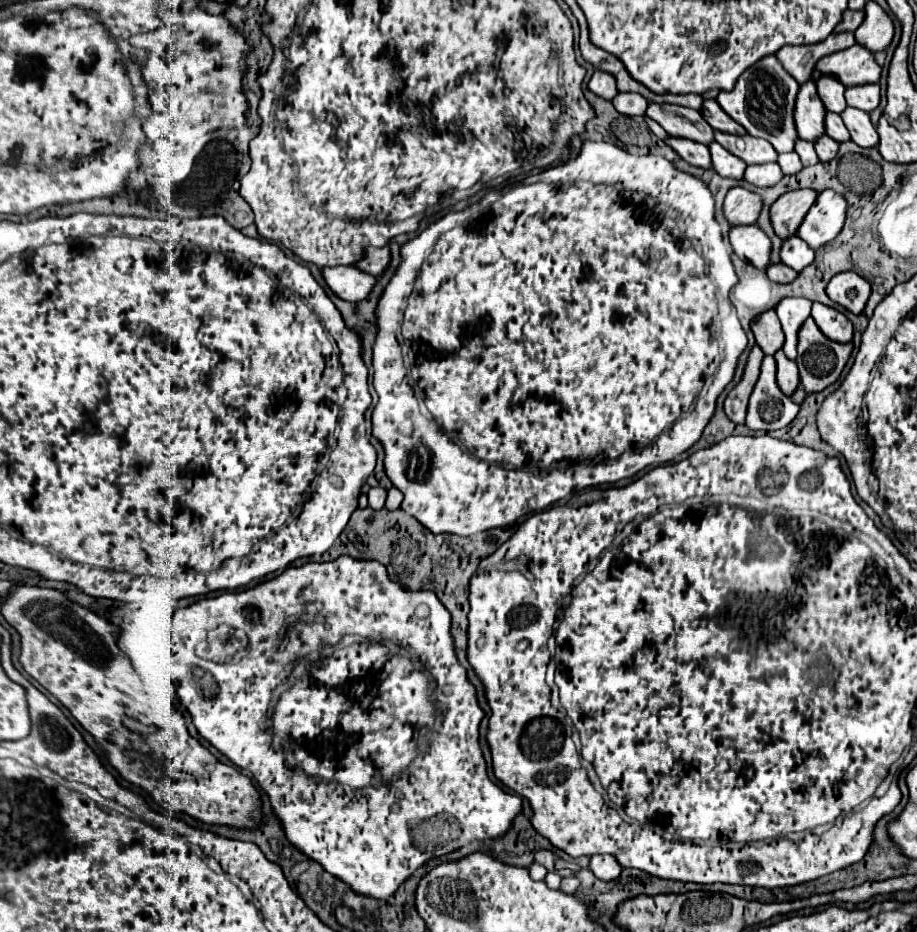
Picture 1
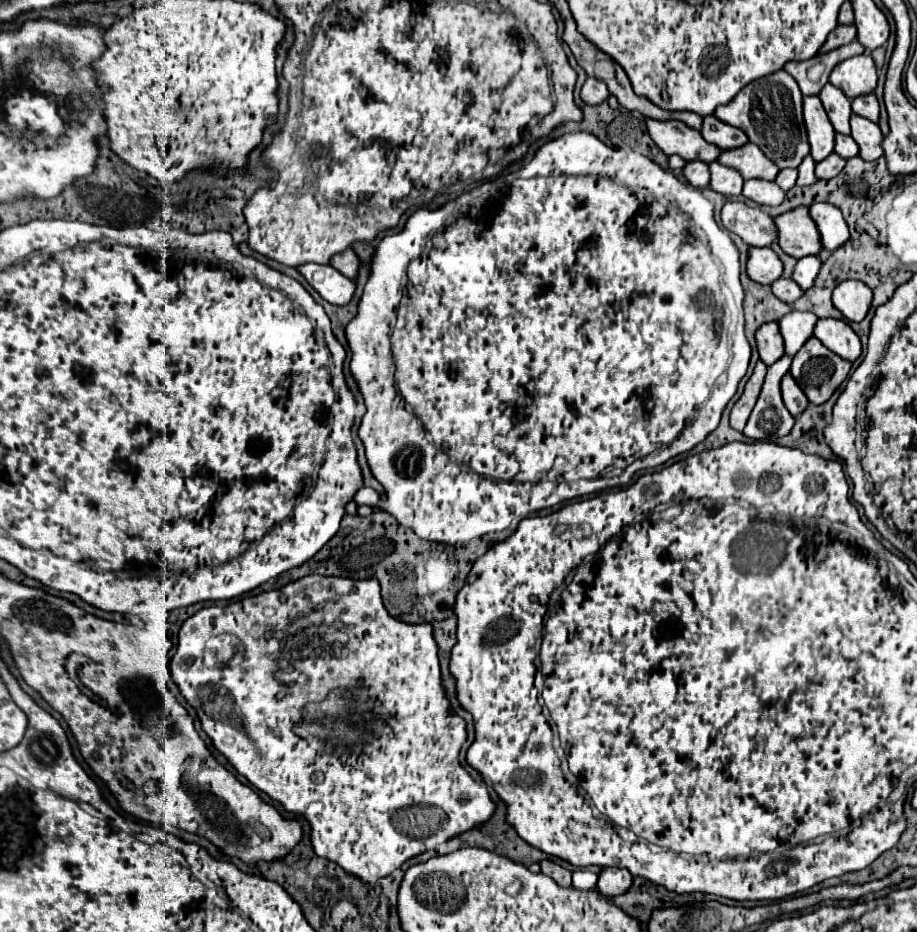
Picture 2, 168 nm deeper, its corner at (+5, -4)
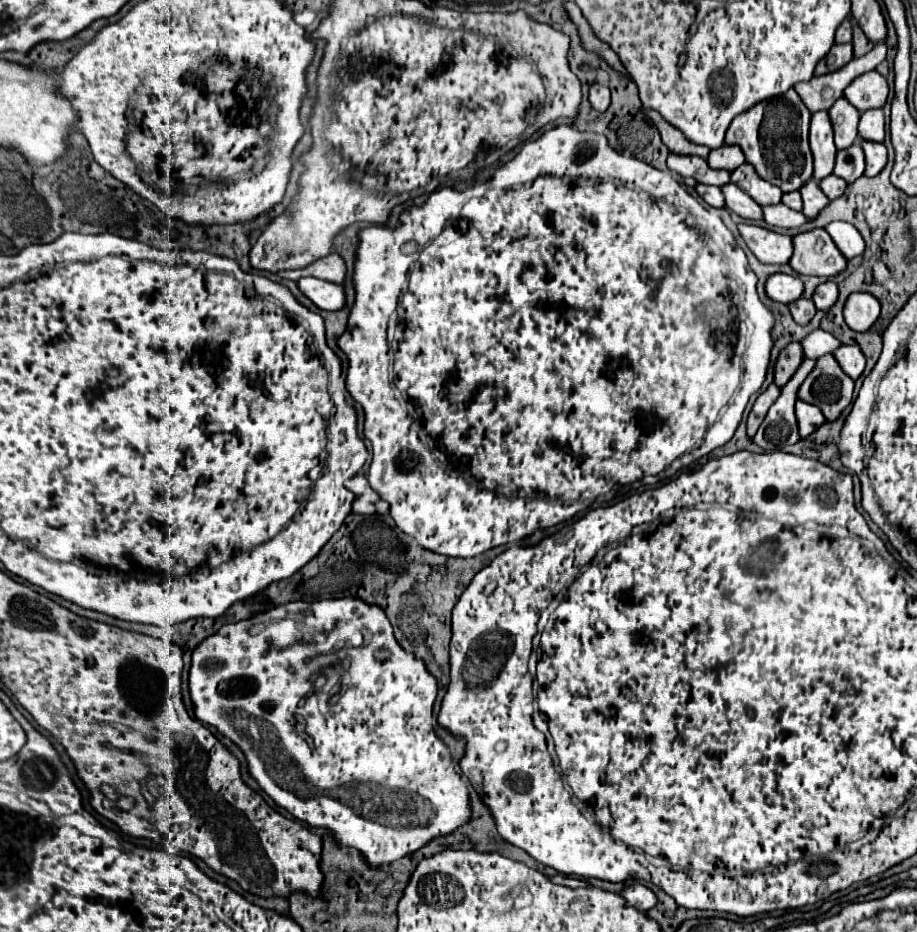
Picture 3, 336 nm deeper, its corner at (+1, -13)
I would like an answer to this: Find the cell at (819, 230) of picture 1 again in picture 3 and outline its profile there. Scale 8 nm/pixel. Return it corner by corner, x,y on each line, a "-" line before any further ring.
833,221
833,223
825,225
825,231
831,235
831,239
835,241
835,245
839,247
839,251
843,253
845,259
853,259
863,253
863,249
865,249
863,237
851,223

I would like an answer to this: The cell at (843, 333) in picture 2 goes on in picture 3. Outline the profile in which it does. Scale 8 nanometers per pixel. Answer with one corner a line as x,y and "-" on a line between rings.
839,345
837,351
833,351
833,357
851,379
857,379
865,369
865,355
857,345

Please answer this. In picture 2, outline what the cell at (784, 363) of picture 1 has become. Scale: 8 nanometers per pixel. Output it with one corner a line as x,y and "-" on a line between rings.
785,374
785,376
783,376
781,392
783,392
783,402
785,402
787,410
793,414
793,418
801,416
801,412
805,412
805,408
809,406
807,396
805,396
803,390
797,386
797,382
793,380
791,374

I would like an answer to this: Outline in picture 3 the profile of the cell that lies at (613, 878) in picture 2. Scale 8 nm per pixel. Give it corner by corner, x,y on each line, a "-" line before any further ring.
641,883
627,885
627,887
621,891
621,897
625,899
625,903
627,903
629,907
635,907
635,909
639,909
639,911
643,911
643,913
645,913
647,909
655,907
655,903
657,903
655,893
653,893
651,889
647,889
645,885
641,885

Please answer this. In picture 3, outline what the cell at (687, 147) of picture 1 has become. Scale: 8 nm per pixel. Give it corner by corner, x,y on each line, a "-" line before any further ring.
697,183
697,185
695,185
695,191
697,191
711,207
725,207
723,193
721,193
719,187
715,187
715,185
705,185
705,183

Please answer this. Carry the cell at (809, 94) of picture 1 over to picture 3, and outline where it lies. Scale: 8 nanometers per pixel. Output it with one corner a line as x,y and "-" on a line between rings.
817,111
811,117
811,151
815,159
815,181
821,181
823,177
833,173
835,167
835,155
837,147
833,141
833,127
827,111

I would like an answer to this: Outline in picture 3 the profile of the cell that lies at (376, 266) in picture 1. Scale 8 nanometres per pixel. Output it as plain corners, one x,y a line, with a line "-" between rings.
331,253
327,257
317,259
309,267
303,267
303,269
297,269
297,271
281,271
279,277
299,281
301,277
311,275
311,277
319,277
319,279
325,279
325,281
331,281
331,283
343,283
345,273
347,273
347,267
345,267
343,257
339,253

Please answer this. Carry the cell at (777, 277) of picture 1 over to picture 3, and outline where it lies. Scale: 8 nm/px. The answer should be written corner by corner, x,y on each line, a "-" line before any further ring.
799,297
797,301
789,303
787,307
789,307
793,319
795,319
799,325
807,325
807,323
811,321
811,317
817,313
813,301
811,301
811,299
805,299
805,297

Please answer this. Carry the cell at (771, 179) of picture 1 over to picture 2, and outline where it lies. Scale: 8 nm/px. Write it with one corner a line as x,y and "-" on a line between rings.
749,180
743,186
743,196
753,200
755,204
763,204
763,206
779,206
785,198
785,192
781,192
781,188
777,188
775,182
767,182
767,180

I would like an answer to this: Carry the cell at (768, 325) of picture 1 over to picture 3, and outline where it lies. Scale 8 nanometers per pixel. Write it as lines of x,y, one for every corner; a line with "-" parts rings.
789,343
777,357
775,363
775,385
781,387
785,385
791,375
795,373
795,369
799,367
799,363
803,361
803,349
799,343

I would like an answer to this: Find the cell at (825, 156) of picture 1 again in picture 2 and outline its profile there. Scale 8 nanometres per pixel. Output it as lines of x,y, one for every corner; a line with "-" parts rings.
833,152
833,154
829,154
823,162
817,164
815,174
817,174
819,180
831,180
831,178
835,178
835,176
843,170
843,166
845,166
845,160
841,160
841,158

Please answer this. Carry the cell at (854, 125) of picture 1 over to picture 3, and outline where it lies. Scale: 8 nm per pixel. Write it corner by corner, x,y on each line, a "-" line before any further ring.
861,141
861,147
863,147
865,159
867,159
865,175
875,177
887,163
887,149
883,143
877,143
877,141

